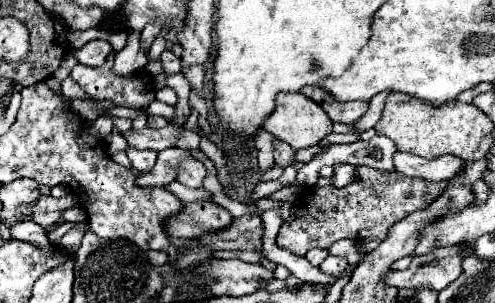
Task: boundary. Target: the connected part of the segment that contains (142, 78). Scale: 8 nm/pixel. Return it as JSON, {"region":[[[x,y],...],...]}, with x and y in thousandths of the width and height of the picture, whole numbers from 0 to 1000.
{"region":[[[230,178],[198,224],[174,224],[170,211],[154,211],[141,257],[158,271],[174,310],[194,330],[222,330],[234,350],[287,363],[303,337],[311,337],[311,257],[299,238],[267,238],[267,251],[242,251],[226,231]]]}

